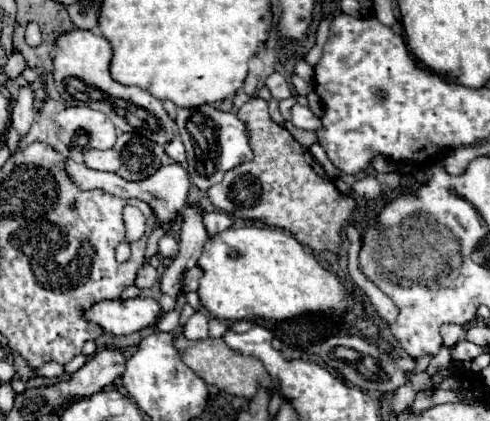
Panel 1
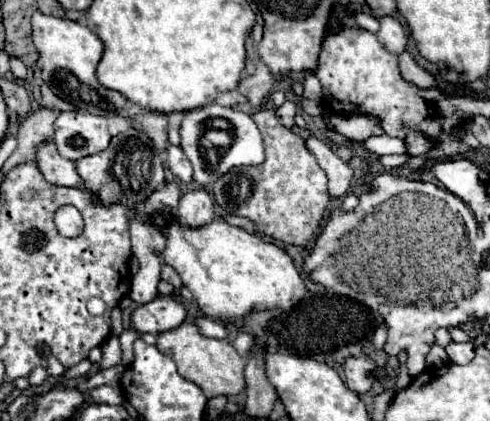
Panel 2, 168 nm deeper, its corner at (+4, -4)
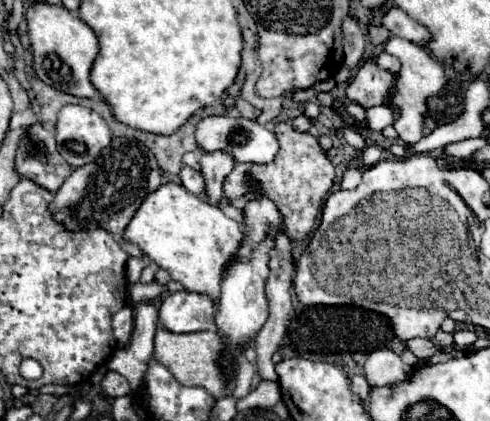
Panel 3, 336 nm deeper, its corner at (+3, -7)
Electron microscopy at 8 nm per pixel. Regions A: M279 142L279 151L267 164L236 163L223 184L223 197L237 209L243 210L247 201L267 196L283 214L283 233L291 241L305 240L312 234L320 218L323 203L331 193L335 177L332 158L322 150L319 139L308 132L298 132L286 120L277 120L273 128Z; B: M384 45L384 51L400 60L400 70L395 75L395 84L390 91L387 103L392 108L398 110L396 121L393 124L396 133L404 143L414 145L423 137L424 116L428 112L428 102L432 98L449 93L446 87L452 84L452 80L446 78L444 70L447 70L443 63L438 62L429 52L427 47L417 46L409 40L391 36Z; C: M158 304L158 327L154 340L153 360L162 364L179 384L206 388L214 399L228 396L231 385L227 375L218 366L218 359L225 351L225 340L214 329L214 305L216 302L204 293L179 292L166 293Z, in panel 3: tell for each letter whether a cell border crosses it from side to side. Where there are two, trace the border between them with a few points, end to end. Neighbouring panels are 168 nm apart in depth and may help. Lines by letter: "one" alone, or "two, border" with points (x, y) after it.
A: one
B: one
C: two, border (158, 327), (165, 327), (177, 333), (213, 328)

